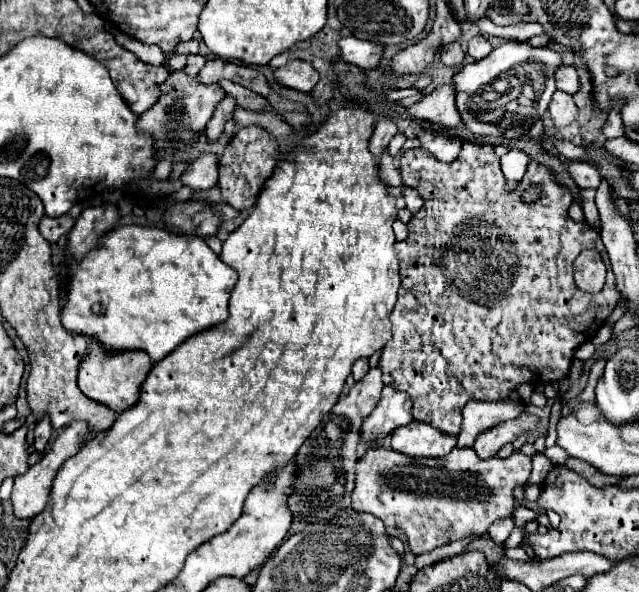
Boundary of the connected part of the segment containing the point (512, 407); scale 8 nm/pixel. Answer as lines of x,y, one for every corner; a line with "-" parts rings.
470,400
462,408
462,428
458,434
460,446
472,446
480,432
494,428
506,420
516,418
524,410
522,404
514,404
512,400
488,402
488,400

